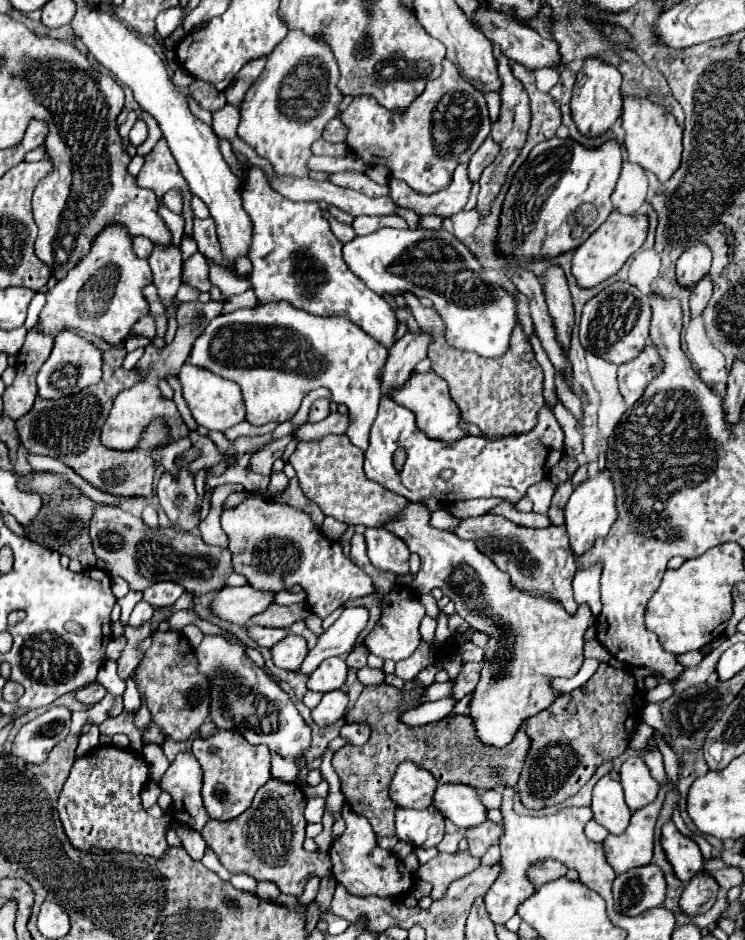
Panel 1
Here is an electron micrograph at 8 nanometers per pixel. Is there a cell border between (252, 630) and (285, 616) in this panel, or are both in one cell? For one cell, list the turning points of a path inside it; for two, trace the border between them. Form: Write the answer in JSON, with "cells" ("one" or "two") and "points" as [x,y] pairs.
{"cells":"two","points":[[249,623],[253,625],[260,625],[261,627],[288,629]]}

